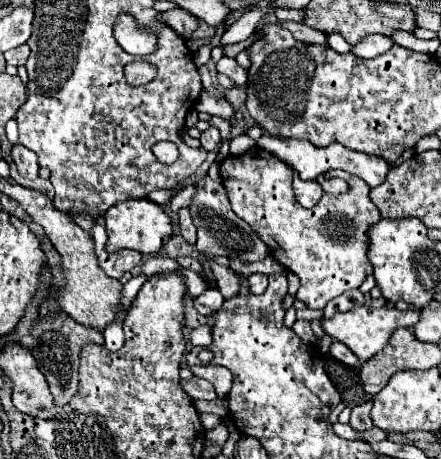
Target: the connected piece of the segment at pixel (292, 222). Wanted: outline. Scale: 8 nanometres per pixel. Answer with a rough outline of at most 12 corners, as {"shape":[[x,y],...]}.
{"shape":[[253,146],[227,156],[233,212],[323,310],[373,274],[381,216],[363,180],[295,202],[291,166]]}

